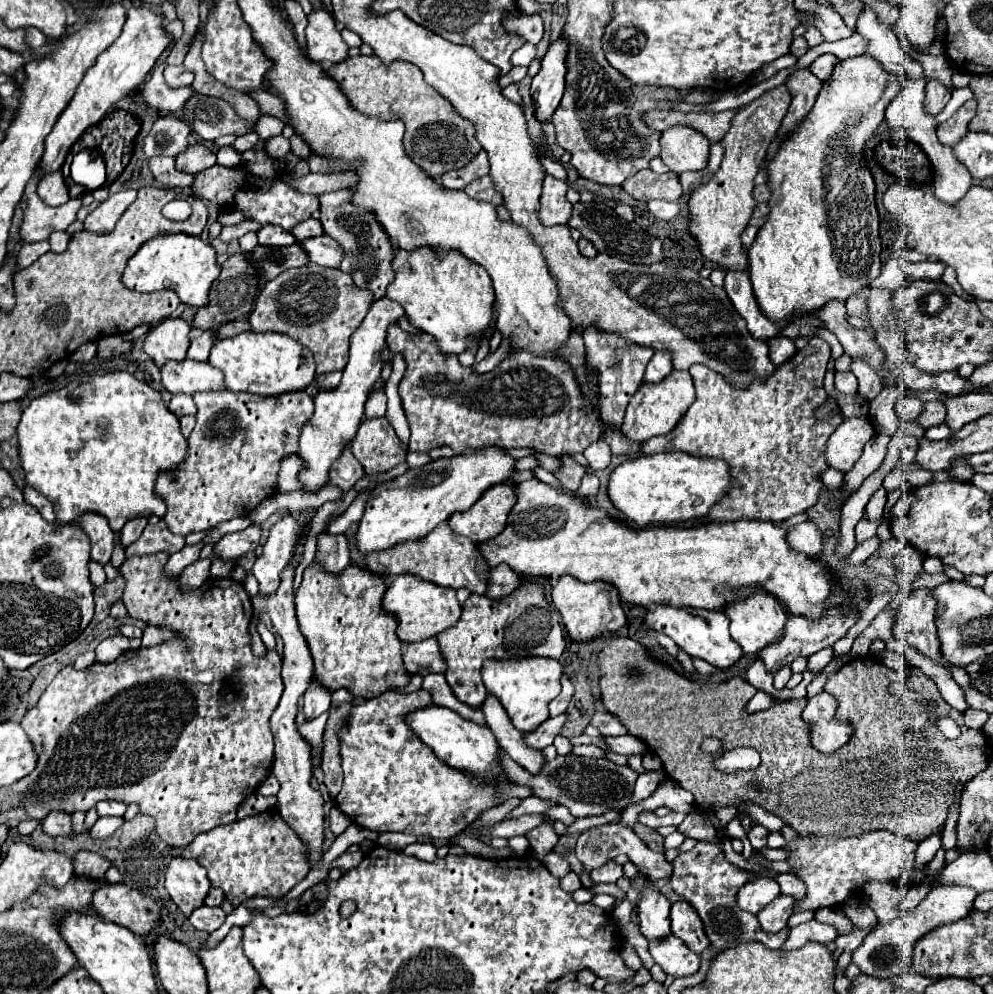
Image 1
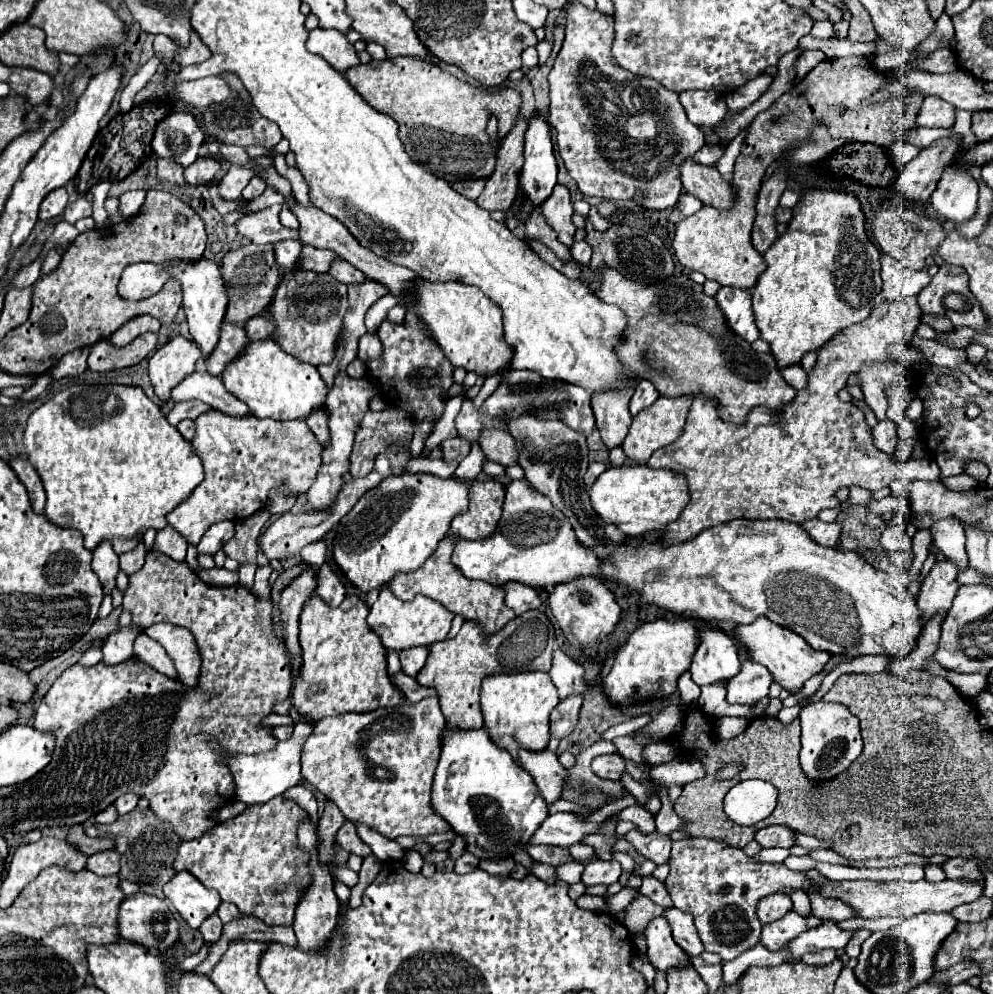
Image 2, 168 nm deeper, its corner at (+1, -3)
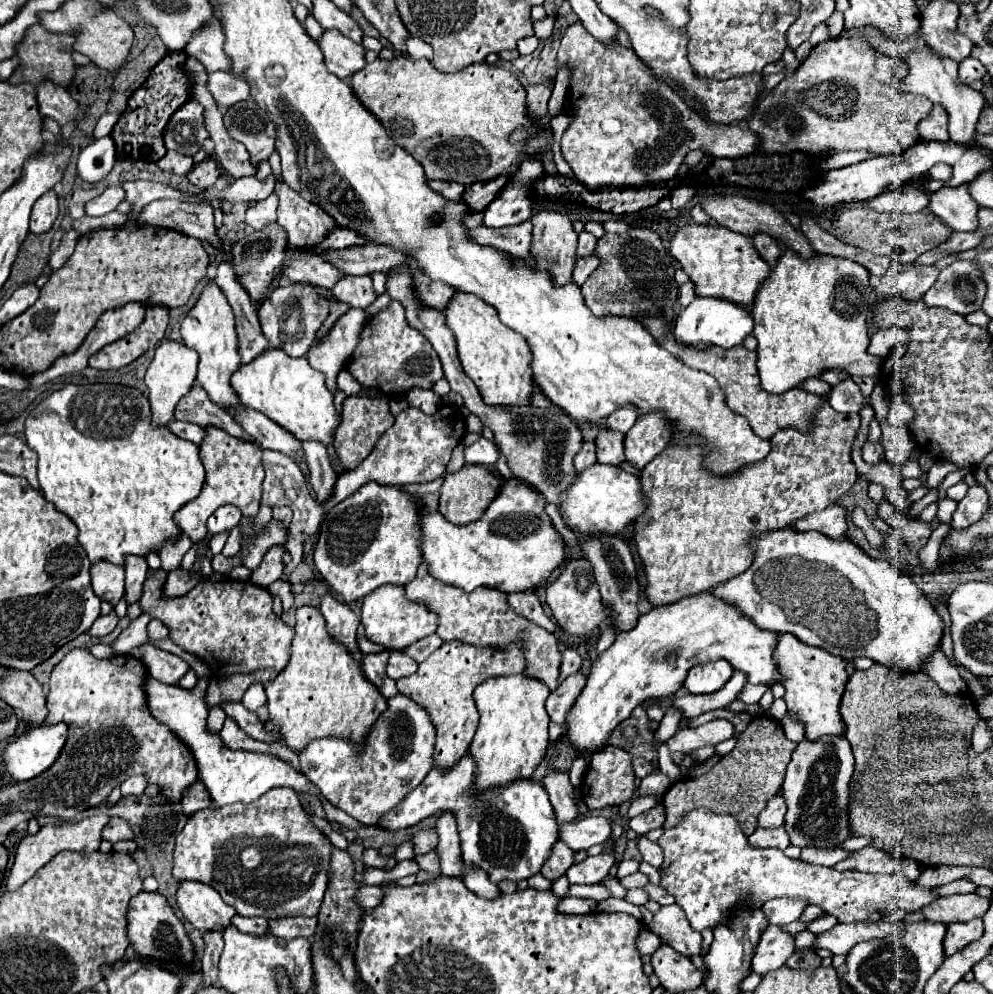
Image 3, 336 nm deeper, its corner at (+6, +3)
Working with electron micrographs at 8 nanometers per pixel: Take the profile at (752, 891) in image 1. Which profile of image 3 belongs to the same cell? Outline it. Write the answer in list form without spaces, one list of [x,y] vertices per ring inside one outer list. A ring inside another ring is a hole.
[[[772,898],[762,906],[762,910],[766,912],[770,924],[784,926],[798,920],[806,906],[808,906],[808,900],[804,898]]]

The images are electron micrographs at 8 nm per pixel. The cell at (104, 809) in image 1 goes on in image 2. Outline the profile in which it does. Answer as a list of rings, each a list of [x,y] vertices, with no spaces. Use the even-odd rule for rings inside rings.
[[[123,794],[123,796],[119,796],[117,800],[115,800],[115,810],[117,810],[117,814],[119,816],[123,816],[123,814],[129,814],[135,806],[137,806],[137,796],[135,794]]]

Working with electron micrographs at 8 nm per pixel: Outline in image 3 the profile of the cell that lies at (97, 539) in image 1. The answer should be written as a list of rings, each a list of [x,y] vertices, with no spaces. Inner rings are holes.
[[[94,564],[90,574],[92,590],[100,600],[116,606],[124,598],[124,568],[114,564]]]

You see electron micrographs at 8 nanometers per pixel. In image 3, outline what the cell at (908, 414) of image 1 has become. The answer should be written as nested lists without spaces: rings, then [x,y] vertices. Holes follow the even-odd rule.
[[[866,442],[864,448],[862,448],[862,458],[864,462],[868,464],[880,464],[884,460],[884,446],[882,444],[872,444],[872,442]]]

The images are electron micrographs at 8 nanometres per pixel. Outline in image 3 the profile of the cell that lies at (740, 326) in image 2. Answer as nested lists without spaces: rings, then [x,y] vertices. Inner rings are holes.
[[[694,300],[678,314],[674,338],[682,346],[698,350],[710,350],[712,346],[734,348],[742,344],[742,340],[752,332],[752,326],[752,316],[744,312],[744,308],[734,308],[734,304],[728,304],[728,300]]]

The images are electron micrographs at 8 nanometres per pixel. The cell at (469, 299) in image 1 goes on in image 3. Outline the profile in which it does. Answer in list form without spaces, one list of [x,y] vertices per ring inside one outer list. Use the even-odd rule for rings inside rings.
[[[456,292],[452,304],[446,312],[446,324],[456,336],[458,358],[464,372],[478,386],[484,404],[490,406],[528,406],[534,392],[534,374],[532,374],[532,352],[528,342],[518,332],[504,326],[498,318],[498,312],[484,304],[478,296],[468,296]]]

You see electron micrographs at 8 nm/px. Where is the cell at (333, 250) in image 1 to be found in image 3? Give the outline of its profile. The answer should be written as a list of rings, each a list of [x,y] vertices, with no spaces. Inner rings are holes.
[[[346,276],[346,280],[340,280],[340,284],[332,288],[332,294],[338,302],[360,310],[366,310],[378,298],[372,288],[370,276]]]

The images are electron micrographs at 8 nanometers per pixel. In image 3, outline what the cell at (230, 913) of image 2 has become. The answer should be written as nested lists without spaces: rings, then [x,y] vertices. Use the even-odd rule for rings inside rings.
[[[236,916],[236,920],[234,920],[232,924],[234,924],[240,932],[256,934],[256,936],[268,934],[268,928],[270,928],[270,920],[266,920],[266,918],[244,918],[244,916]]]

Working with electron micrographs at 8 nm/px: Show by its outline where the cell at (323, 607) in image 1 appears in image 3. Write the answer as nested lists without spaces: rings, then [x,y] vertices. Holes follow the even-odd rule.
[[[298,608],[294,630],[288,666],[274,680],[264,684],[270,712],[264,722],[266,732],[278,732],[282,742],[296,754],[316,738],[336,736],[362,744],[386,708],[384,696],[364,678],[362,668],[352,660],[346,648],[328,636],[324,616],[316,608]]]

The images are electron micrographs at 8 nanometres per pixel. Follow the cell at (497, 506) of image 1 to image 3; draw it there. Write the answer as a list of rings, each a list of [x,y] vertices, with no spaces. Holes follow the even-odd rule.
[[[474,464],[474,466],[462,466],[458,472],[452,472],[444,478],[444,484],[440,488],[440,514],[446,516],[452,524],[470,524],[472,520],[478,520],[488,504],[496,498],[500,488],[500,480],[484,466]]]

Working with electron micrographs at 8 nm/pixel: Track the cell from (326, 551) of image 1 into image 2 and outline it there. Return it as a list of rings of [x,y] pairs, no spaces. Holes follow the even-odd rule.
[[[323,564],[317,574],[317,594],[325,598],[325,602],[331,602],[331,606],[339,606],[345,598],[345,584],[335,574],[335,570],[329,564]]]

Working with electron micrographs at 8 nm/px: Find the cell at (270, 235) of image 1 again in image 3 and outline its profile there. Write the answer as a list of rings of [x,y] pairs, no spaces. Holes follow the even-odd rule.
[[[288,246],[288,256],[284,258],[282,268],[282,274],[288,276],[292,282],[306,282],[318,288],[332,290],[332,286],[346,276],[330,262],[316,260],[316,256],[296,256],[296,252],[300,252],[300,248]]]

